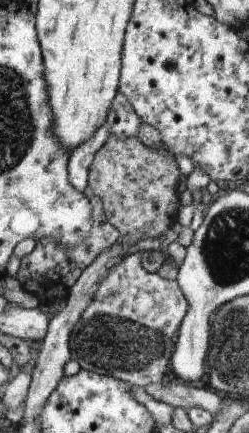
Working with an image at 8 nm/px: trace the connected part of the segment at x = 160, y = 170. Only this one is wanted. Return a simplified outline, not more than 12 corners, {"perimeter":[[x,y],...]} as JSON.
{"perimeter":[[112,133],[89,187],[122,235],[178,218],[171,151]]}

